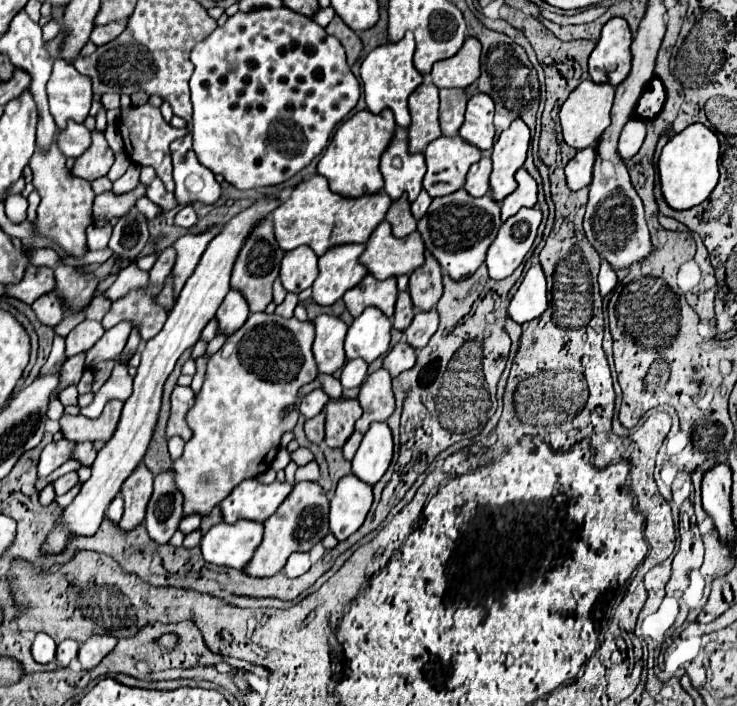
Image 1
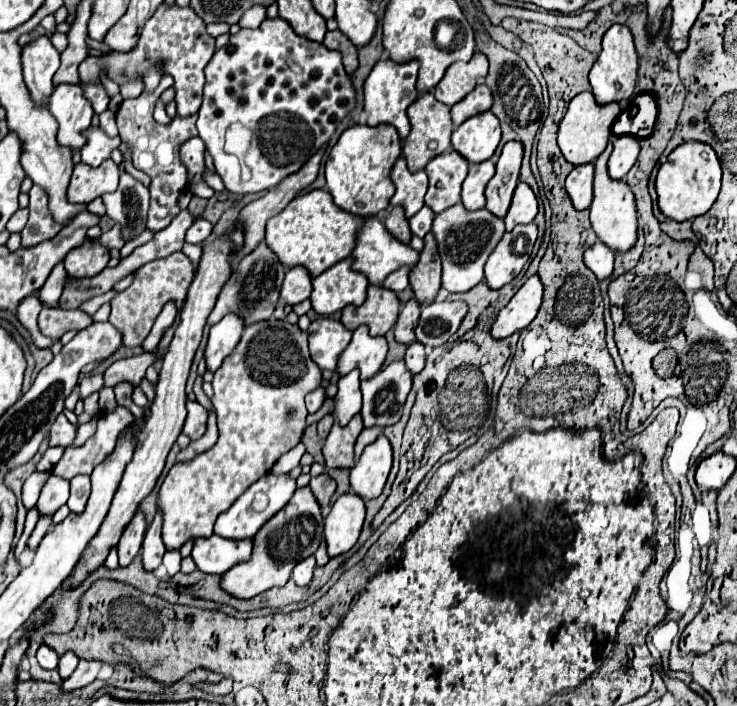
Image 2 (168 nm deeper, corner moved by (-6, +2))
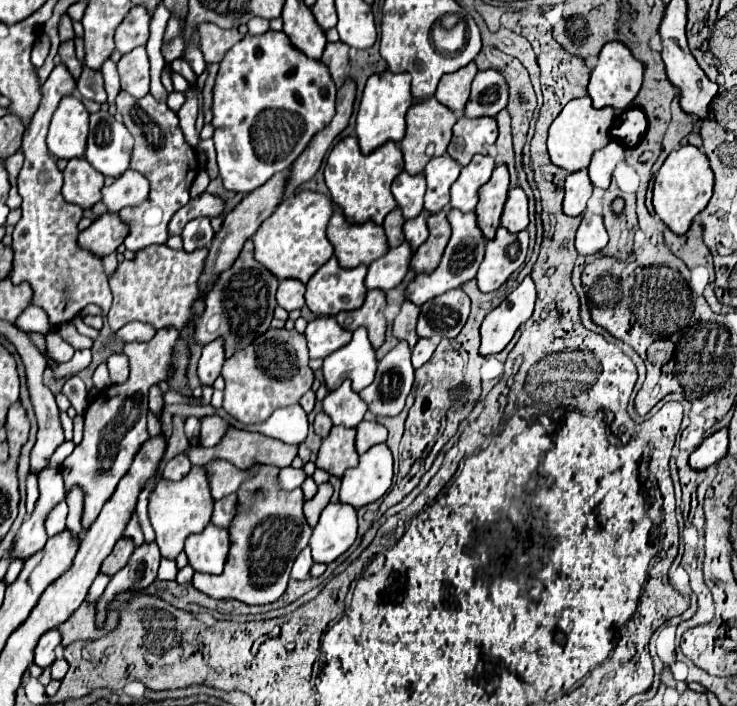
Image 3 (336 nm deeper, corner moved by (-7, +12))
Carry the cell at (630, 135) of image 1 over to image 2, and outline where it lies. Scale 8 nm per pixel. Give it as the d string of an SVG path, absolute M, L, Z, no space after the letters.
M631 136L615 138L613 152L611 152L611 158L607 162L609 178L623 178L631 170L631 166L635 164L639 150L641 150L641 146L639 146L637 138L631 138Z

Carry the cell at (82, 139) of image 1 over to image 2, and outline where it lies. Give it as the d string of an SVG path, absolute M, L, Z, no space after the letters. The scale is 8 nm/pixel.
M95 126L85 132L85 138L87 144L81 150L81 160L93 168L97 168L103 160L109 160L111 152L119 146L117 138L109 138L101 128Z

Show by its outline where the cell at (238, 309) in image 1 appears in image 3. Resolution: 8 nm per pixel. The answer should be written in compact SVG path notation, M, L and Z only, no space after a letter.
M212 340L204 346L202 358L198 362L198 378L202 384L210 384L218 378L220 368L224 364L224 340Z

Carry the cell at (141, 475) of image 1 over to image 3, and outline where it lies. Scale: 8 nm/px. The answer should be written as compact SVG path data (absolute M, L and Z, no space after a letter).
M122 536L122 538L116 542L114 550L110 552L110 556L102 562L100 572L106 572L106 574L114 576L118 570L122 570L122 568L128 564L132 552L134 552L134 542L132 542L130 538L126 538L126 536Z

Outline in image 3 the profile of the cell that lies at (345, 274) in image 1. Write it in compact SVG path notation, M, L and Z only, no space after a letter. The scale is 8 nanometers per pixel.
M332 256L306 284L306 306L316 314L316 316L336 316L340 310L356 310L362 306L364 296L366 296L366 278L368 268L366 266L356 266L356 268L342 268Z

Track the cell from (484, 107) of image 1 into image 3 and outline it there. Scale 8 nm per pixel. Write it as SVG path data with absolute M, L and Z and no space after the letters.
M490 116L482 118L458 118L454 124L454 136L448 146L448 154L462 166L472 160L474 154L488 154L488 148L498 138L498 124Z

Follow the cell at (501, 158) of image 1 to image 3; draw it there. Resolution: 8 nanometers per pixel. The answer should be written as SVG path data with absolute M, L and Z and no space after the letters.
M498 164L492 172L492 178L478 192L480 202L476 206L476 216L486 238L492 238L500 226L500 216L508 198L508 184L508 168L506 164Z

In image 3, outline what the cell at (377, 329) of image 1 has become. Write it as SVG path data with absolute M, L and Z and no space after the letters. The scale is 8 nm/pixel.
M360 326L346 346L336 350L332 356L324 358L324 382L328 390L334 390L342 384L344 378L350 378L352 388L360 392L368 384L372 384L376 366L376 348L370 344L366 328Z

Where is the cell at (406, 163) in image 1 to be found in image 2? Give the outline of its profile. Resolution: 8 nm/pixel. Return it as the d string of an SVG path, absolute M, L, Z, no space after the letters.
M399 158L391 170L391 178L395 184L391 206L403 206L407 218L415 216L423 208L423 196L427 192L427 174L423 170L415 174L409 172L403 158Z

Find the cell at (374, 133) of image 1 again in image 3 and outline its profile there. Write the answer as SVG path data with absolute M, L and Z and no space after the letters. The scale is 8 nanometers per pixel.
M346 136L330 150L324 176L326 176L326 186L330 190L334 204L338 204L344 210L350 222L374 220L376 224L382 224L386 214L396 208L394 196L390 192L390 184L394 176L402 172L402 166L404 166L404 160L396 142L390 140L378 146L376 150L372 150L370 154L364 154L360 150L356 136Z

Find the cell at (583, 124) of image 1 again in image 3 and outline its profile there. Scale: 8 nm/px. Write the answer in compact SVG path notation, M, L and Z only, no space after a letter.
M590 96L570 100L562 108L558 118L552 122L550 132L548 132L548 152L550 152L552 162L568 172L586 168L592 160L592 154L598 148L604 148L608 144L612 118L614 118L614 110L612 108L600 108L600 110L594 108Z

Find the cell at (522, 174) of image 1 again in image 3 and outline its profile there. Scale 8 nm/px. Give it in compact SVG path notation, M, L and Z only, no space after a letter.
M520 186L510 188L508 192L508 202L502 214L502 226L510 232L520 232L528 226L528 196Z

